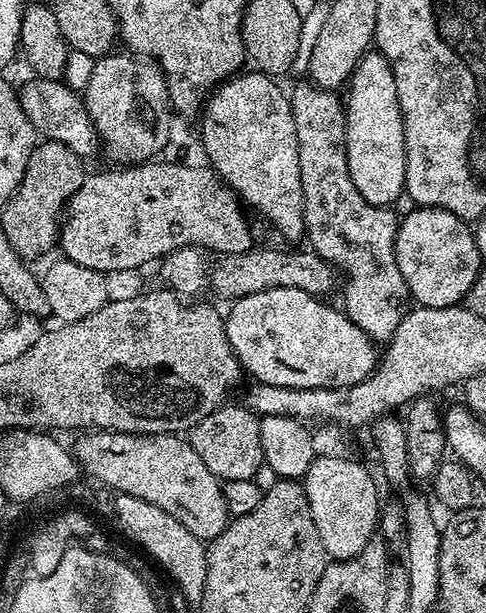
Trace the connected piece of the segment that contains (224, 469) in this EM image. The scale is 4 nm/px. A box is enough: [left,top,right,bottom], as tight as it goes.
[186,403,264,482]

